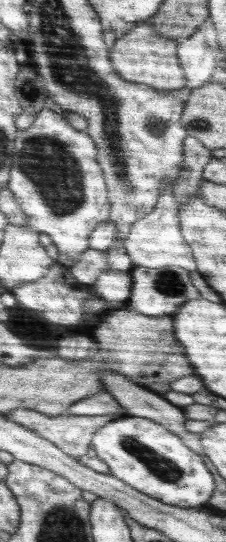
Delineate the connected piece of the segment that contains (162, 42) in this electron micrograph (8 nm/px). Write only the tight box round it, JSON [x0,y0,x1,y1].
[109,22,186,92]

